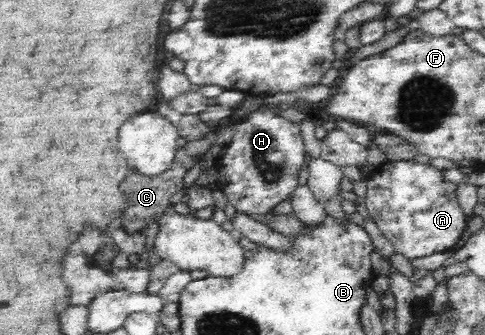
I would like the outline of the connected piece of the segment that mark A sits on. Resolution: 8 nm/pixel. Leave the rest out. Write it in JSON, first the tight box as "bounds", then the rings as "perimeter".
{"bounds":[363,160,467,259],"perimeter":[[[415,160],[383,162],[380,166],[366,171],[367,195],[363,198],[370,217],[378,225],[381,233],[394,245],[394,251],[407,259],[429,257],[433,253],[447,251],[456,245],[466,229],[467,218],[457,202],[457,186],[443,178],[442,171],[433,166],[416,163]]]}

